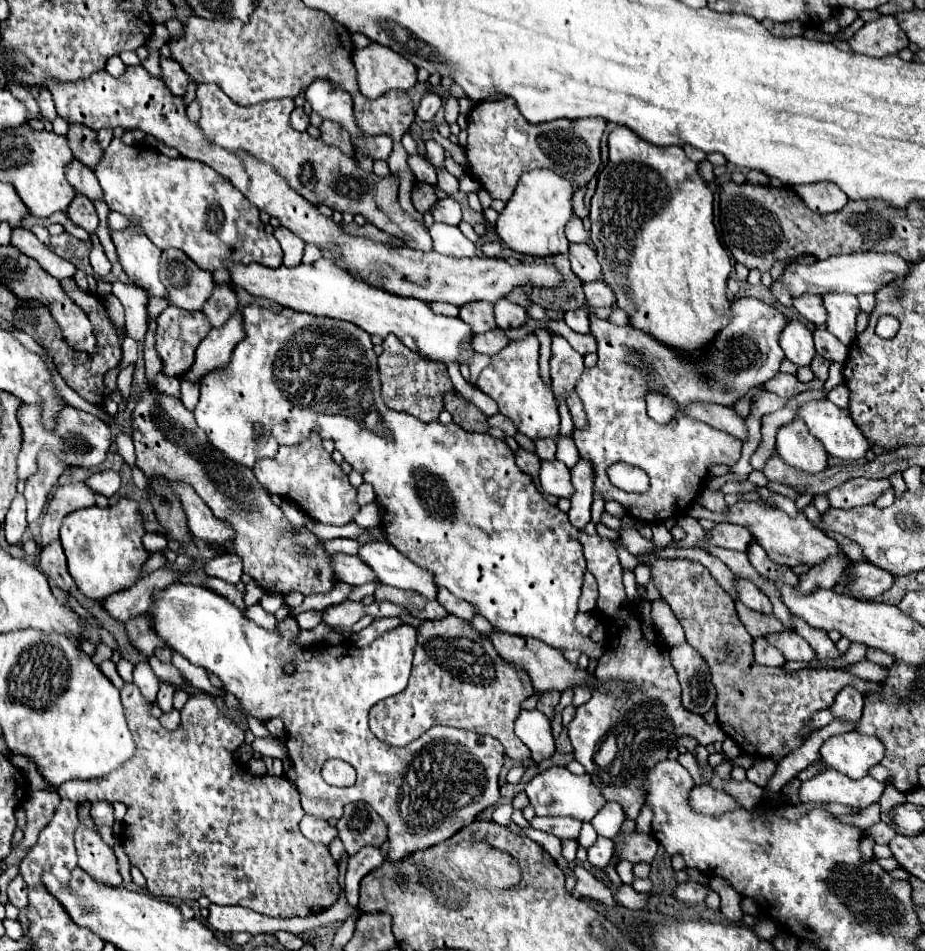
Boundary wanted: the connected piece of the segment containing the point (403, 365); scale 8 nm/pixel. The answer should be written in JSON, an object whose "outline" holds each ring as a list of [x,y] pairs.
{"outline":[[[390,335],[382,343],[384,351],[380,355],[378,367],[380,367],[380,381],[382,381],[382,399],[386,405],[394,411],[410,413],[412,417],[418,417],[420,421],[436,421],[440,411],[444,409],[444,393],[452,389],[452,381],[448,377],[446,365],[442,361],[428,361],[416,351],[406,349],[398,337]]]}

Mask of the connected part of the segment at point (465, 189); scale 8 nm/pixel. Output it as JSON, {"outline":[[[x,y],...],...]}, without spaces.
{"outline":[[[464,173],[464,175],[462,175],[458,181],[460,181],[460,191],[462,191],[462,193],[478,193],[481,187],[475,179],[472,179],[472,177],[468,175],[468,173]]]}

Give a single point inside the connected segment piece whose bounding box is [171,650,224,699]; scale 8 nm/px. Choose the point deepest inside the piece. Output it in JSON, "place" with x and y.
{"place":[196,676]}

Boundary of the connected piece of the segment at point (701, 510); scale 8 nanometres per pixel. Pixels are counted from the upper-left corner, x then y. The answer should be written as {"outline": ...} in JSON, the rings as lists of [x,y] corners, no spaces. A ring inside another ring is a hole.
{"outline":[[[740,501],[740,503],[732,505],[725,514],[712,513],[698,503],[694,503],[687,515],[697,520],[709,519],[716,523],[744,525],[758,539],[758,543],[766,549],[768,557],[786,567],[798,567],[798,565],[814,567],[814,565],[824,563],[830,555],[840,555],[838,543],[834,539],[830,539],[826,533],[822,533],[820,529],[816,529],[802,513],[798,513],[798,517],[792,519],[792,517],[786,517],[786,513],[780,513],[780,509]]]}

